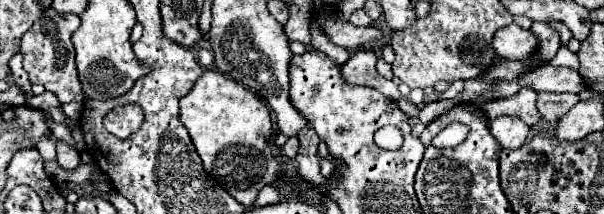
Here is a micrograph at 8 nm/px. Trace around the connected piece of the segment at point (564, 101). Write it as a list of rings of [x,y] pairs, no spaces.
[[[537,93],[537,109],[549,123],[557,123],[579,101],[573,93]]]

